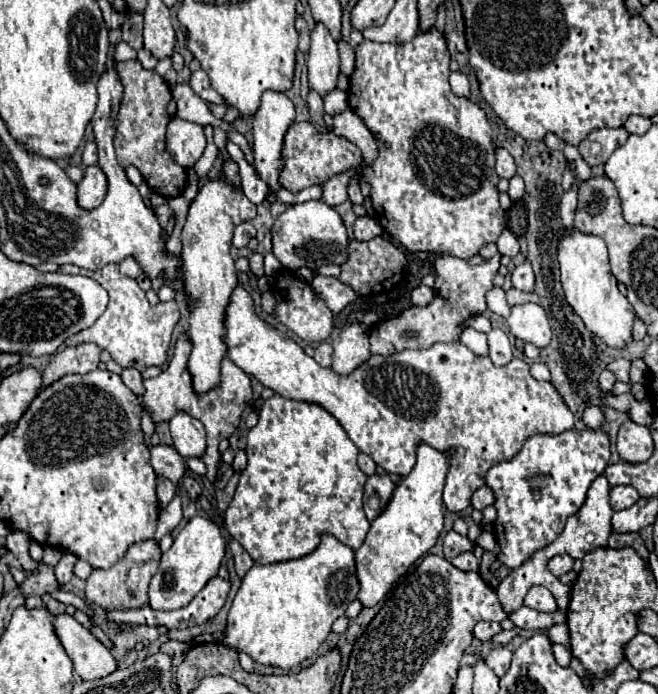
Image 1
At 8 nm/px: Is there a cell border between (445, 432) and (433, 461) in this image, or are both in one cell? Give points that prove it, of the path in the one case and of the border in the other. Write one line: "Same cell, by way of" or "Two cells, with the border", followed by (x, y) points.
Two cells, with the border (418, 448), (421, 444), (427, 444), (427, 446), (447, 454), (449, 463), (447, 476)

